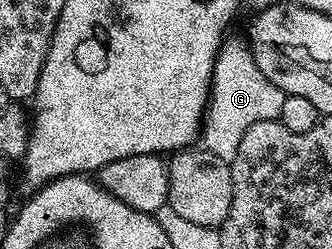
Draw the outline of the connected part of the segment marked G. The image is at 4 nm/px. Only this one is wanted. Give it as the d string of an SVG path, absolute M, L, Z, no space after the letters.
M228 39L219 49L211 75L211 95L201 129L202 147L229 162L237 154L237 146L241 146L241 138L245 138L245 130L249 130L249 126L278 120L284 95L280 88L269 82L269 78L265 78L265 74L261 74L251 57L250 47L244 41L242 44L239 40Z

